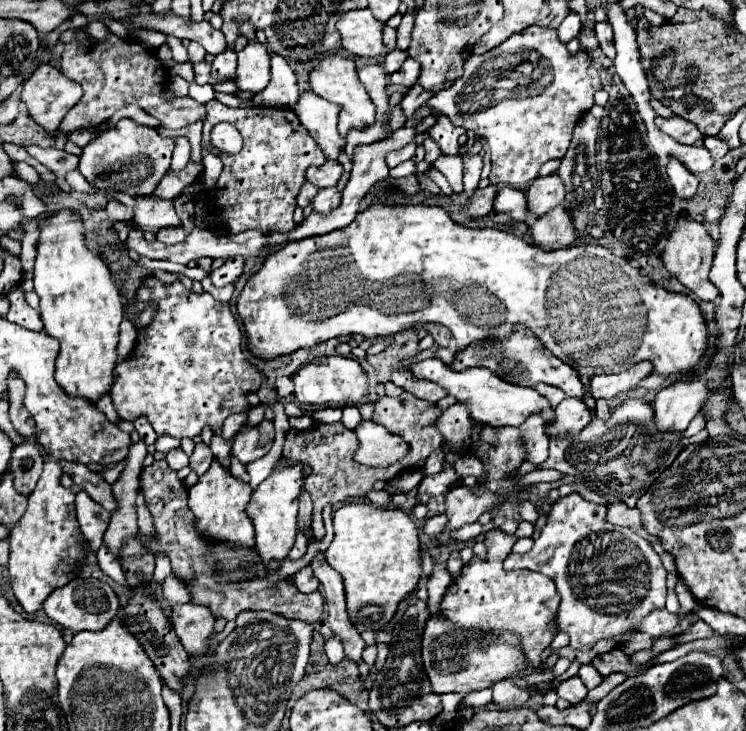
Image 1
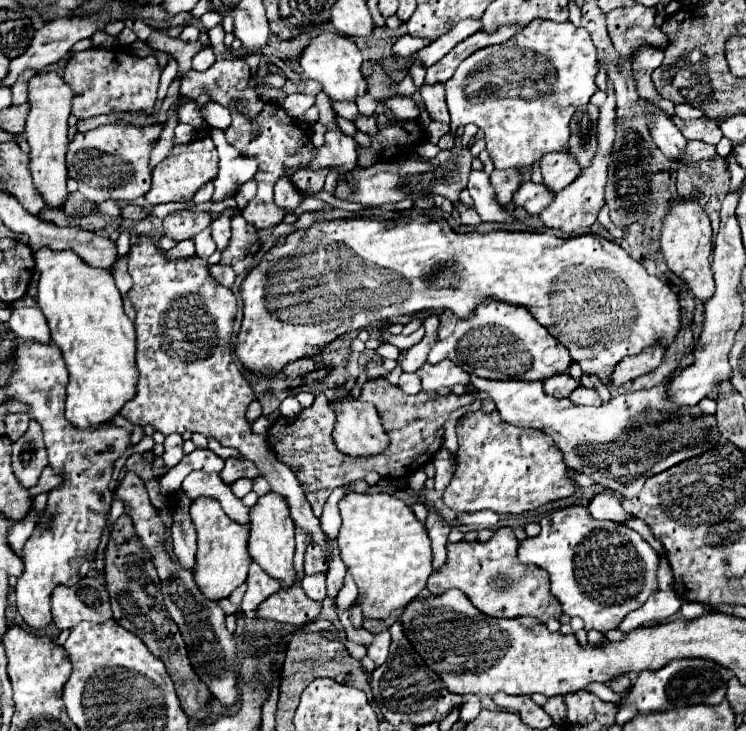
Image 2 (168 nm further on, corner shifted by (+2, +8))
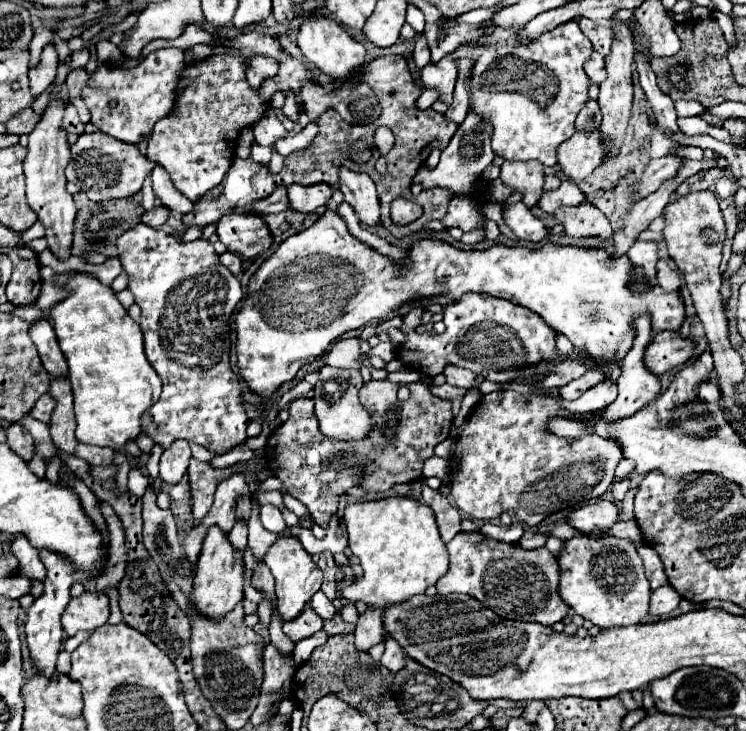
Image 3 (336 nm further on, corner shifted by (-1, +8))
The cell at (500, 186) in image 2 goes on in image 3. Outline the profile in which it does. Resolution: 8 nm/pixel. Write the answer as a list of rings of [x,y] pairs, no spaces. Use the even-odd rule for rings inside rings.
[[[504,161],[500,179],[504,185],[522,193],[522,203],[532,209],[538,205],[544,185],[544,165],[540,161]]]

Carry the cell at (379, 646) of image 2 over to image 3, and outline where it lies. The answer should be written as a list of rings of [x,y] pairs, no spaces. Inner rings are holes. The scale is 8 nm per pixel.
[[[386,639],[386,651],[384,651],[380,663],[386,669],[390,669],[392,673],[396,673],[396,671],[406,667],[406,653],[404,653],[404,649],[394,639]]]

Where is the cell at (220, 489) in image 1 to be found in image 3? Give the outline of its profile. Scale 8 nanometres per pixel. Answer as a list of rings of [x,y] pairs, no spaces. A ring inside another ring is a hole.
[[[210,527],[206,541],[204,541],[204,547],[202,547],[202,553],[200,553],[200,559],[196,563],[190,605],[196,609],[198,615],[220,621],[242,599],[244,599],[244,573],[242,573],[240,551],[236,551],[230,545],[228,535],[224,535],[218,527]]]

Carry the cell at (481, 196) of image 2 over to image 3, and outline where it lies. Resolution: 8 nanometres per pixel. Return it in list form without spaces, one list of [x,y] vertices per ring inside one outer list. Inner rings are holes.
[[[514,203],[508,209],[504,209],[504,221],[524,241],[538,243],[544,237],[548,237],[546,225],[538,217],[534,217],[524,203]]]

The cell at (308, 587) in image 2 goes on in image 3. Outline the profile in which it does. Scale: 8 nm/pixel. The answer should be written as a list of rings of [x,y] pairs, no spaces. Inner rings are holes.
[[[318,591],[314,597],[312,597],[312,609],[322,617],[322,619],[334,619],[336,617],[336,607],[332,605],[332,601],[322,593]]]

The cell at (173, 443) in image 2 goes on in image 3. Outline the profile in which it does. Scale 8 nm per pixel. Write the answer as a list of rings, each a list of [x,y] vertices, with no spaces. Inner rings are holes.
[[[176,441],[172,443],[160,459],[160,479],[166,483],[178,483],[184,473],[188,471],[190,461],[190,443],[188,441]]]

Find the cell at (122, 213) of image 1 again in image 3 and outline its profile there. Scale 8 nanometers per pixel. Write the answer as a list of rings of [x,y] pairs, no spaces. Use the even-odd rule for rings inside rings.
[[[162,205],[162,207],[154,207],[152,211],[146,211],[142,215],[142,221],[146,225],[150,225],[150,227],[160,227],[160,225],[164,225],[168,221],[168,217],[170,217],[170,209]]]

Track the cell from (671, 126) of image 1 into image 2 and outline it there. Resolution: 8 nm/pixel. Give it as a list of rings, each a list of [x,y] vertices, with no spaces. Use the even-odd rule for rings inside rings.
[[[673,117],[673,123],[677,125],[677,129],[683,133],[683,137],[685,137],[687,141],[699,139],[699,141],[717,145],[719,139],[723,137],[723,133],[715,120],[702,117],[691,119],[691,121],[683,121],[683,119],[679,119],[679,117]]]

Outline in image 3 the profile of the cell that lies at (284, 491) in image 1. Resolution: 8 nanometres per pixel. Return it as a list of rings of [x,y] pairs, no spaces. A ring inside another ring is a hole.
[[[282,533],[278,541],[268,549],[264,563],[270,567],[274,579],[276,579],[276,609],[282,621],[292,621],[296,619],[306,603],[312,599],[312,595],[320,589],[322,585],[322,571],[318,565],[312,561],[312,557],[304,551],[300,541],[288,533]]]

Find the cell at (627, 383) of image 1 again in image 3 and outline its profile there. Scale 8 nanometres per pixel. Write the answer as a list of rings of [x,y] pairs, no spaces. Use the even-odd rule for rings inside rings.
[[[678,331],[656,333],[646,349],[646,365],[656,375],[662,375],[672,367],[684,365],[692,357],[694,347],[696,341],[690,337],[682,337]]]

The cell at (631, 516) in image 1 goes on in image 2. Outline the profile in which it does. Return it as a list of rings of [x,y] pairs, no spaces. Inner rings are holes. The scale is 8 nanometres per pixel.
[[[611,493],[595,495],[589,503],[589,513],[593,515],[593,519],[607,519],[615,523],[627,523],[633,517],[621,507],[621,501],[617,501],[617,497]]]

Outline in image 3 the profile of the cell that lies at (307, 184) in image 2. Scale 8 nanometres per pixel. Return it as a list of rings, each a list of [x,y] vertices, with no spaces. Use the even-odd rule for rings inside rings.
[[[318,183],[312,187],[300,187],[300,185],[288,187],[290,209],[300,213],[316,213],[316,209],[324,207],[330,197],[332,197],[332,187],[326,183]]]

